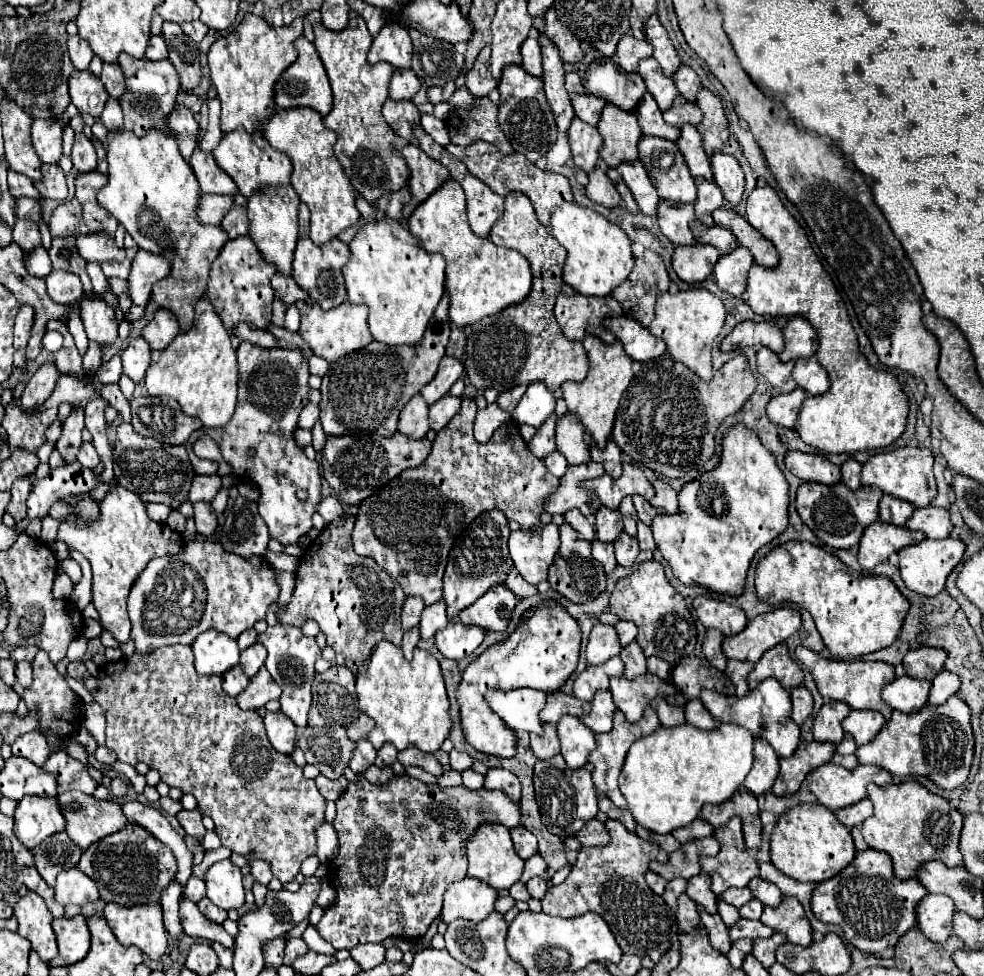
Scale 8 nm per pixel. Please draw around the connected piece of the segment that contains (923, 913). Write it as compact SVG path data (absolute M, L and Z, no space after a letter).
M926 895L916 907L920 931L934 943L942 943L952 935L954 903L946 895Z

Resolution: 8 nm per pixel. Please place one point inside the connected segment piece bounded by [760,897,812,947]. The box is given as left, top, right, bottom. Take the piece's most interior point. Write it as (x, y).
(789, 918)

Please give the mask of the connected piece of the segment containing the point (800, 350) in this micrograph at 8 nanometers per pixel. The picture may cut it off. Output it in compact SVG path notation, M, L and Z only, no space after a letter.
M792 317L788 321L788 325L784 327L784 341L786 341L786 347L778 355L782 361L812 357L818 349L816 331L804 317Z

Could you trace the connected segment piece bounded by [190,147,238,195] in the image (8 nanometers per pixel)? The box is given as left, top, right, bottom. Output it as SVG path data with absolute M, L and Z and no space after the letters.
M194 149L190 157L190 167L200 183L202 193L218 193L218 195L232 195L238 189L234 181L214 163L214 157L202 149Z

